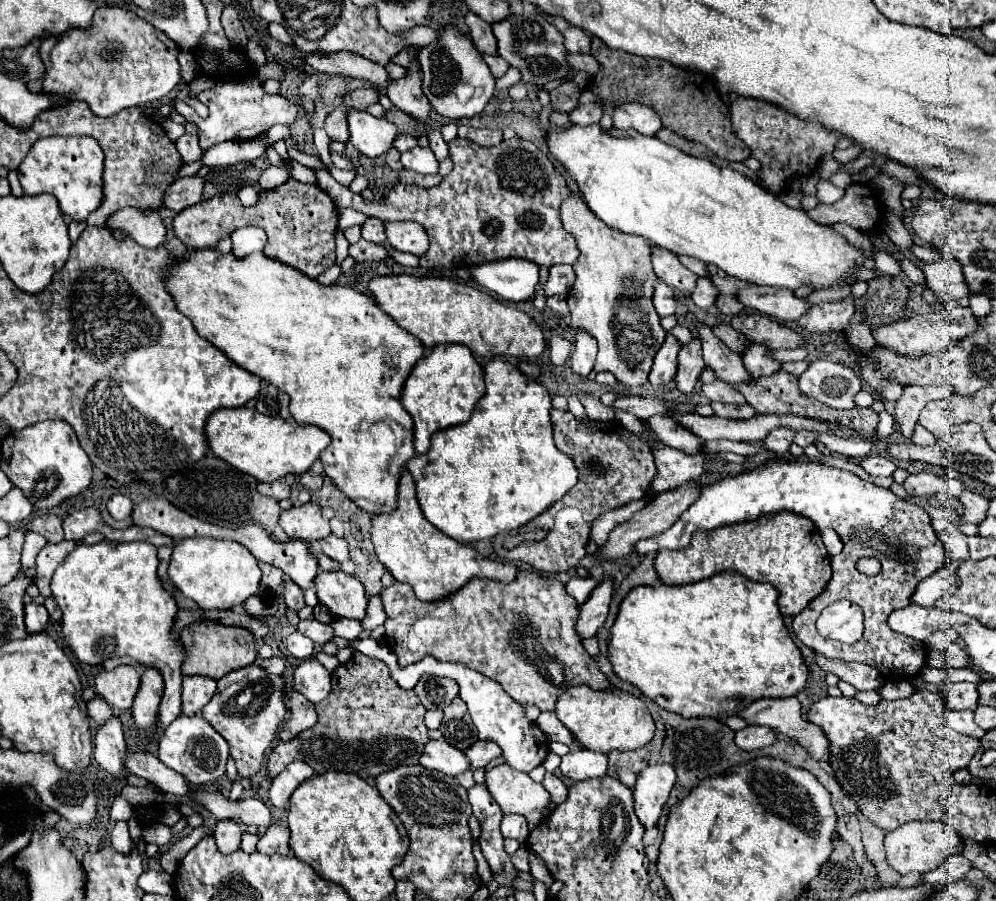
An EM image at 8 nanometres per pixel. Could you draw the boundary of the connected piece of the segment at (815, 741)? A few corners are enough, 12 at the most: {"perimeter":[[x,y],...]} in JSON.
{"perimeter":[[762,698],[742,716],[796,740],[812,758],[830,762],[824,730],[792,698]]}

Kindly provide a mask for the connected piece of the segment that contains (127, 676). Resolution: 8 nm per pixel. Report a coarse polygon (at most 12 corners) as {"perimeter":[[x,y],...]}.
{"perimeter":[[120,664],[94,678],[112,708],[130,710],[140,670]]}

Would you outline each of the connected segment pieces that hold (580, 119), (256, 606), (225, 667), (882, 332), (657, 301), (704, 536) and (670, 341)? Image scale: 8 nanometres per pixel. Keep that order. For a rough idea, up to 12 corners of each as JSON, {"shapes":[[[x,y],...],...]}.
{"shapes":[[[598,102],[580,104],[568,116],[574,124],[600,122]],[[262,568],[260,588],[244,602],[250,616],[272,616],[280,606],[284,572]],[[216,620],[180,632],[184,676],[222,678],[256,662],[254,634]],[[970,308],[916,314],[880,326],[898,354],[942,352],[976,330]],[[662,280],[654,284],[654,308],[660,316],[674,314],[676,292]],[[794,512],[696,532],[660,550],[666,586],[738,572],[796,616],[828,584],[830,556]],[[666,334],[660,346],[650,384],[668,384],[676,374],[676,356],[682,344]]]}

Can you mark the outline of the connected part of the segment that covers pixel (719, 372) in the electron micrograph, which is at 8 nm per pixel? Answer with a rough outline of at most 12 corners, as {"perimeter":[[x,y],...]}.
{"perimeter":[[696,324],[706,366],[738,384],[752,376],[708,324]]}

